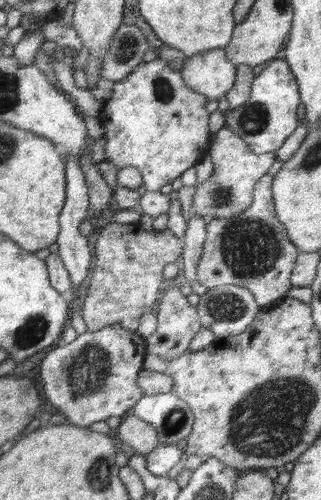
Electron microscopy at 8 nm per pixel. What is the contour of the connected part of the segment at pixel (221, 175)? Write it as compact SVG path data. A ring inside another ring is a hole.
M226 126L212 140L209 154L214 171L206 181L196 185L191 205L192 213L208 219L230 218L246 211L254 202L254 190L259 180L268 174L268 168L277 159L274 153L257 155L252 152L243 138Z

